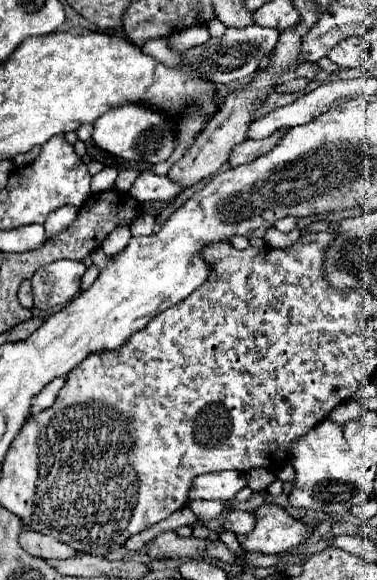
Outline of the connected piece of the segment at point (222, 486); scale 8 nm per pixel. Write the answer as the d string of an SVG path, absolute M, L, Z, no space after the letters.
M220 471L220 473L204 473L192 481L188 491L188 501L226 501L234 499L234 495L246 487L244 475L240 471Z

